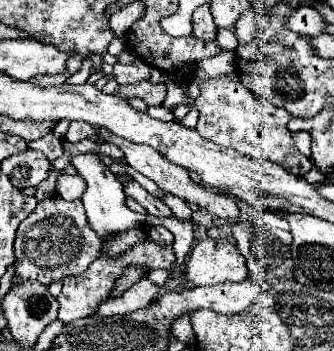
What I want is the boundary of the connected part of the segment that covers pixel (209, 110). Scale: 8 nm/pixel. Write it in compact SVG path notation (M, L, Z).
M225 74L225 76L217 76L217 78L209 78L199 82L199 98L195 100L195 106L199 110L199 124L197 124L197 132L221 146L227 148L235 148L241 154L247 154L251 158L263 160L263 162L277 162L281 164L287 172L303 176L305 172L309 172L311 162L307 156L303 156L293 142L293 136L287 128L287 122L291 120L291 114L283 108L271 106L265 100L255 98L255 94L251 90L247 90L241 80L239 74Z

